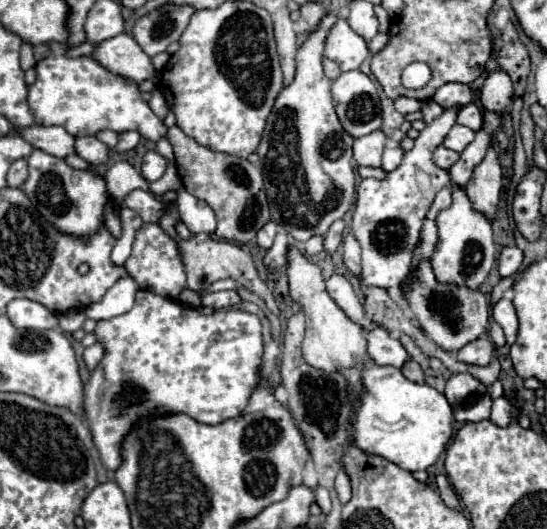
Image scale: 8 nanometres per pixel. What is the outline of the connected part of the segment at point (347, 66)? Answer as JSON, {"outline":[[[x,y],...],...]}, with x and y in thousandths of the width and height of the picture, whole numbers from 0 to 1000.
{"outline":[[[618,36],[600,59],[592,81],[592,108],[614,115],[625,134],[654,130],[673,100],[676,96],[669,78],[654,62],[647,62],[629,36]]]}

